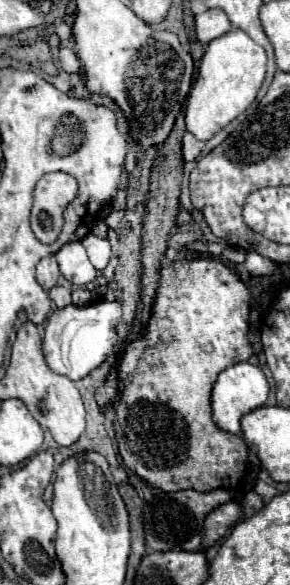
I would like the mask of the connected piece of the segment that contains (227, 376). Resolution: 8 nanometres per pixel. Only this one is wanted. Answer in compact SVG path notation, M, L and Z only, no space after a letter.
M236 363L228 369L224 369L212 389L212 415L218 427L240 435L240 417L256 407L262 407L264 401L268 399L270 385L264 375L264 371L258 365L252 363Z

